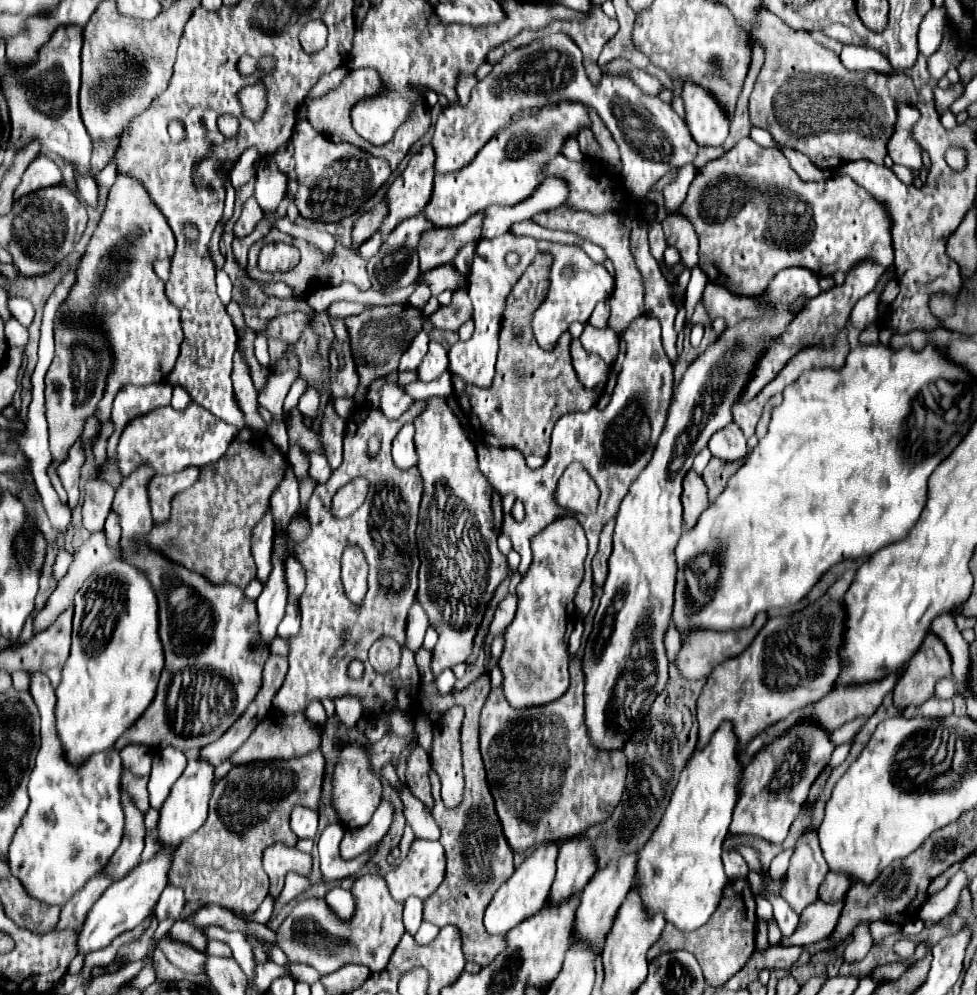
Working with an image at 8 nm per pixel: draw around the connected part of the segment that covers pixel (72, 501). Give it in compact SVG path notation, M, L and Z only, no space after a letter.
M78 439L78 441L70 447L66 459L64 459L64 461L58 465L58 469L56 469L56 471L58 471L58 477L60 477L62 485L64 485L64 489L66 489L66 493L68 493L68 505L70 505L70 507L76 507L78 501L80 501L78 481L80 481L80 469L82 469L82 465L84 465L84 461L86 461L84 445L82 445L82 439Z

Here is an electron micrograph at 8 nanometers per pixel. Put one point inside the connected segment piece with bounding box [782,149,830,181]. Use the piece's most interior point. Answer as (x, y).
(800, 163)

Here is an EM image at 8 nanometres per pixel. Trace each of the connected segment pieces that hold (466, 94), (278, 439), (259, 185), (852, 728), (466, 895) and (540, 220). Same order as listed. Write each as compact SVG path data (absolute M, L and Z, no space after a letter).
M462 73L462 77L456 83L456 93L458 93L458 99L462 103L466 103L470 99L470 91L474 85L476 85L476 77L470 73Z
M274 419L274 423L268 425L268 435L282 449L282 453L288 451L288 433L286 433L286 429L282 425L282 419Z
M264 155L258 171L256 171L256 201L264 211L276 209L278 203L284 199L288 187L286 187L286 175L282 175L274 163L272 157Z
M854 719L854 721L838 727L838 729L832 733L832 741L834 741L836 745L846 743L846 741L852 741L852 737L860 731L860 727L862 727L864 723L866 723L866 719Z
M490 677L476 679L468 689L460 693L448 693L438 695L436 687L420 687L420 701L427 712L438 711L445 713L452 705L462 705L466 709L464 725L462 725L462 757L464 757L464 775L466 775L466 801L458 805L456 809L446 809L440 791L438 791L438 779L436 773L430 771L430 783L432 783L432 817L436 819L442 835L440 843L446 851L446 875L442 885L436 889L434 897L428 897L424 901L424 915L422 921L428 921L436 927L454 925L460 931L462 937L462 951L466 955L466 961L478 963L480 967L488 967L496 955L500 955L506 949L506 935L490 935L484 925L482 917L486 911L486 905L492 901L498 887L514 873L512 865L512 849L508 847L506 839L502 837L502 825L498 825L498 817L494 813L494 799L490 795L490 783L486 779L482 755L478 749L478 719L480 709L486 703L486 697L490 693Z
M562 205L554 211L548 213L538 213L534 217L534 221L540 227L548 227L548 229L562 229L562 231L572 231L576 235L580 235L582 239L588 239L596 245L600 245L604 249L604 253L608 255L608 259L614 265L616 271L616 289L612 293L612 297L608 299L610 303L610 319L608 319L608 327L614 329L616 335L622 335L630 323L638 317L644 315L644 287L642 287L642 275L636 269L634 257L630 253L630 229L632 229L632 221L626 217L626 213L602 213L602 215L594 215L588 211L580 211L580 209L572 209L570 205Z

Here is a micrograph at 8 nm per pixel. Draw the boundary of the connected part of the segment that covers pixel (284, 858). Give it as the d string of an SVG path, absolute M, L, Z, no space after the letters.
M276 843L264 850L262 865L270 877L270 897L276 901L286 875L290 872L308 876L312 867L310 854L303 853L295 847L288 847L283 843Z

